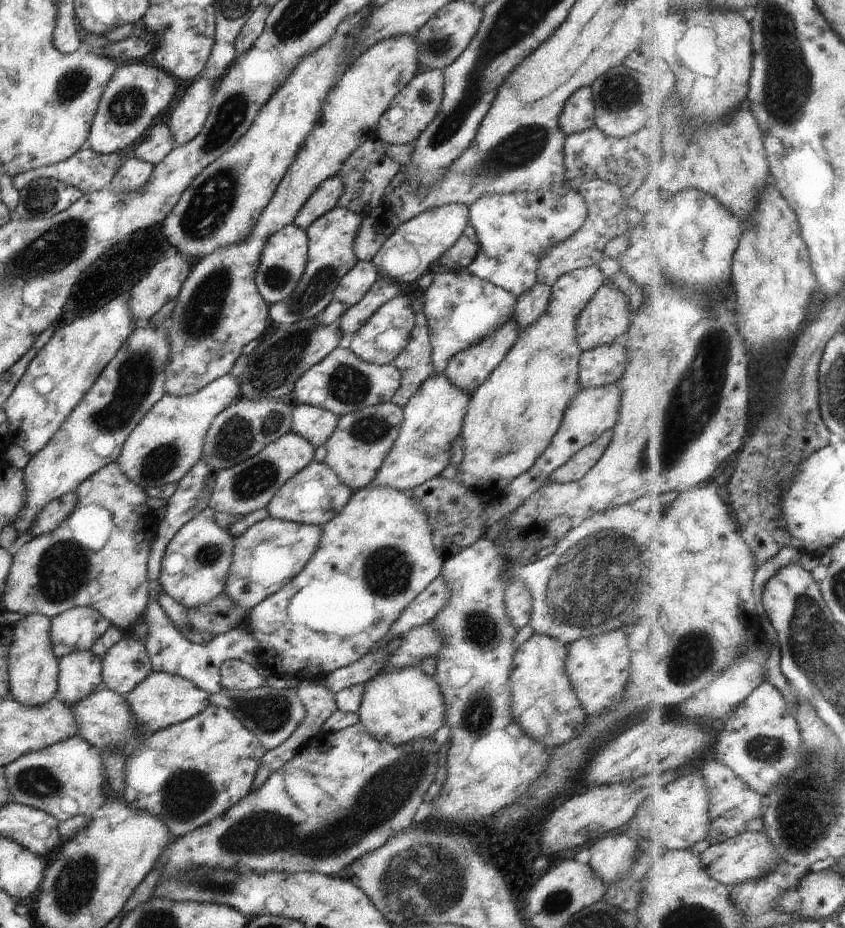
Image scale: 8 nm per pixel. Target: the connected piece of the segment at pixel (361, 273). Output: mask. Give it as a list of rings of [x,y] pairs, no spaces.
[[[368,261],[357,263],[337,282],[334,300],[346,306],[354,306],[371,289],[380,276],[377,268]]]

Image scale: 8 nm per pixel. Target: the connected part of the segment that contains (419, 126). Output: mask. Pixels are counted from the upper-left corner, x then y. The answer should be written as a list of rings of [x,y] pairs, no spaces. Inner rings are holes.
[[[421,69],[417,75],[390,101],[388,110],[380,117],[376,138],[391,144],[414,144],[439,113],[443,101],[443,69]]]

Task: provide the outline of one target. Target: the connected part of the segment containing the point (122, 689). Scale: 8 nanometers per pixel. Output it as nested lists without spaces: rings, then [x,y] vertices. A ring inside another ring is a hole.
[[[130,636],[111,646],[101,665],[102,685],[121,695],[132,692],[153,672],[146,647]]]

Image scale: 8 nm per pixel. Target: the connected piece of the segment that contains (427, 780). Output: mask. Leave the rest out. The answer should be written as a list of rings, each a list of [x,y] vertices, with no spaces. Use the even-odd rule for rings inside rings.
[[[358,722],[335,733],[320,733],[312,738],[295,757],[274,771],[258,791],[250,791],[240,802],[231,806],[224,814],[213,818],[208,824],[181,837],[172,836],[157,858],[162,868],[158,883],[184,875],[193,867],[207,866],[211,869],[235,871],[240,875],[276,871],[278,873],[318,873],[335,876],[352,862],[380,848],[390,837],[414,826],[413,818],[424,795],[439,772],[440,745],[432,739],[420,739],[393,745],[376,740]],[[304,769],[340,806],[337,813],[327,821],[308,818],[292,802],[290,794],[284,792],[286,774]]]

